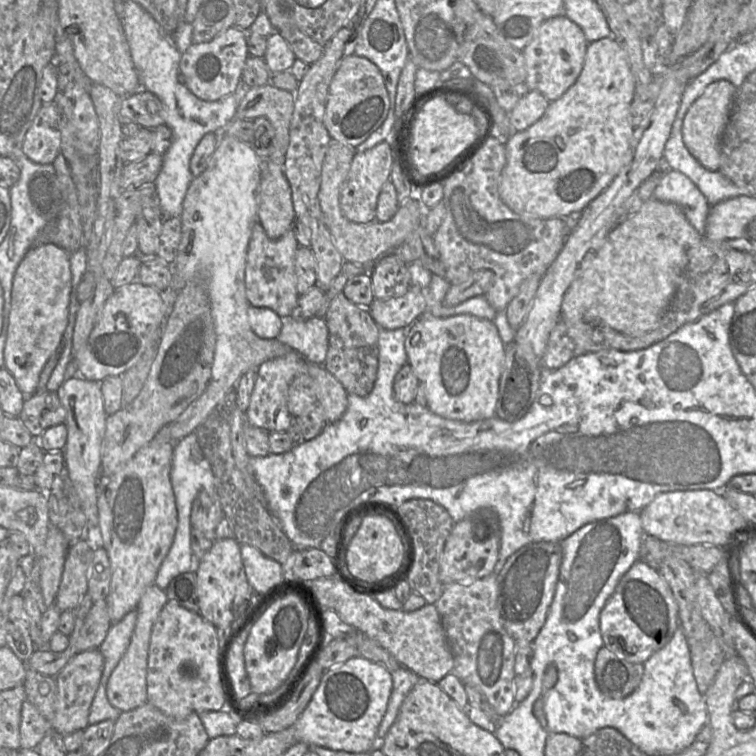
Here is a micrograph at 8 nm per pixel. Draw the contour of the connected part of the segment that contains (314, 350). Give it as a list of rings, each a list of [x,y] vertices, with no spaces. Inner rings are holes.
[[[316,315],[306,320],[292,317],[283,319],[278,339],[311,365],[324,365],[328,353],[328,326],[325,318]]]

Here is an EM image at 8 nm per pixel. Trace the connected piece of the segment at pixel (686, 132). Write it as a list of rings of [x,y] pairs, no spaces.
[[[728,80],[710,84],[688,109],[682,127],[683,141],[693,157],[707,170],[720,168],[720,140],[728,124],[737,88]]]

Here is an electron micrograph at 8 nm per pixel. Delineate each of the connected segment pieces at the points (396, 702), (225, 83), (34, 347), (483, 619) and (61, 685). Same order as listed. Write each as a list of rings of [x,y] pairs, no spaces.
[[[400,666],[392,675],[392,692],[387,710],[377,732],[377,743],[384,739],[390,727],[396,720],[400,706],[410,690],[420,681],[420,677],[404,666]]]
[[[232,26],[215,37],[210,42],[192,44],[181,55],[179,69],[184,76],[184,85],[199,99],[204,101],[217,101],[237,91],[238,84],[242,81],[242,71],[248,58],[247,31]]]
[[[52,243],[33,246],[15,271],[4,346],[4,368],[11,373],[26,397],[37,391],[44,365],[60,349],[68,324],[71,284],[69,253]]]
[[[492,573],[481,579],[444,585],[441,597],[434,603],[454,658],[451,673],[464,685],[476,686],[486,695],[497,715],[506,716],[515,706],[514,676],[516,640],[503,627],[498,611],[498,575]]]
[[[89,649],[77,653],[55,677],[57,698],[55,701],[55,715],[50,721],[52,730],[62,736],[77,730],[85,730],[89,725],[90,707],[99,686],[104,666],[104,658],[99,649]]]

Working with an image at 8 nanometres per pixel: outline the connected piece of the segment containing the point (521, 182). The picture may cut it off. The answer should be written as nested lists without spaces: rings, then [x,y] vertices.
[[[612,36],[589,43],[576,82],[558,100],[549,103],[537,122],[514,133],[505,143],[506,165],[499,184],[504,204],[517,214],[539,218],[567,218],[581,214],[626,165],[626,153],[634,131],[630,107],[635,88],[628,56]]]

